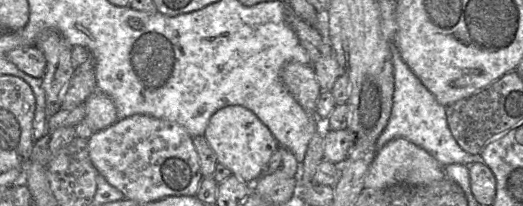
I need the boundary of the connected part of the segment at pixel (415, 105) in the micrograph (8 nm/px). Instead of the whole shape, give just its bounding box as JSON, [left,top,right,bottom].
[376,43,483,167]

